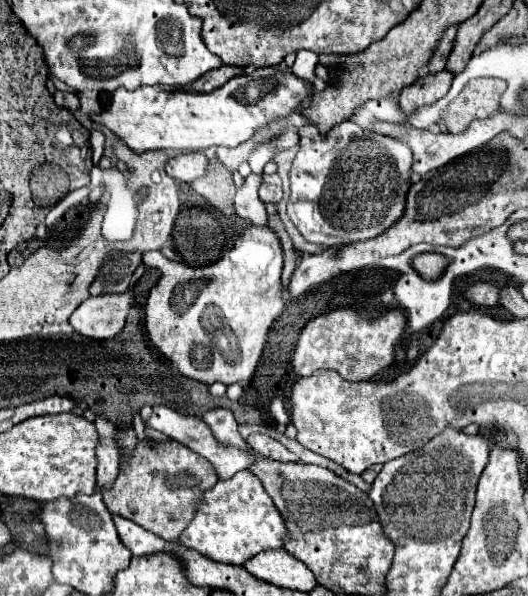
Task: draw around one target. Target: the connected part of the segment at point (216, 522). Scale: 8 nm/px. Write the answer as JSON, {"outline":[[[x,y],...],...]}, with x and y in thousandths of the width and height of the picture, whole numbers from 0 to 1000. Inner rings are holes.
{"outline":[[[449,792],[441,802],[415,805],[381,832],[369,869],[347,889],[339,909],[400,940],[456,950],[494,923],[532,919],[540,893],[540,876],[491,802],[475,792]]]}

